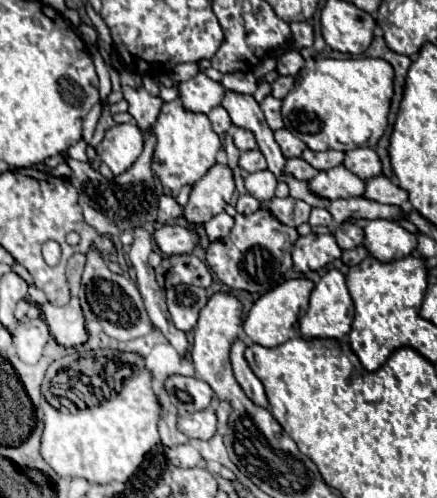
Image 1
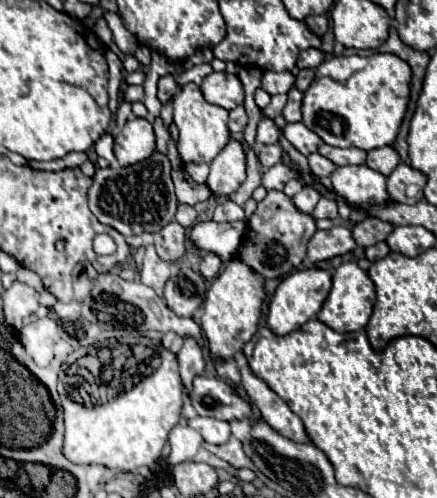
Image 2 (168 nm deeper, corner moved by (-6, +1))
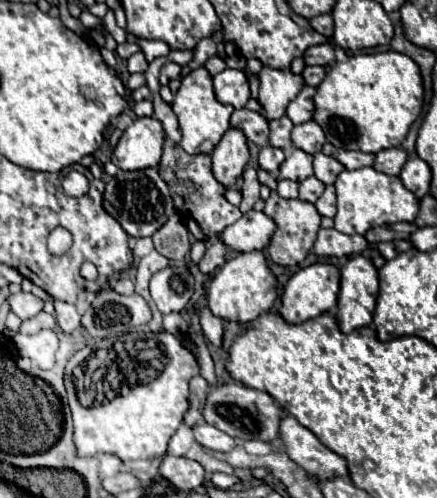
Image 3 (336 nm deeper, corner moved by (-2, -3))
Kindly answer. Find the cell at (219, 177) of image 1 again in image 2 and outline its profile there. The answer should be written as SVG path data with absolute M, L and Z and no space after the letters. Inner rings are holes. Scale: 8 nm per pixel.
M229 141L211 161L207 185L215 195L231 195L245 181L245 151L239 141Z

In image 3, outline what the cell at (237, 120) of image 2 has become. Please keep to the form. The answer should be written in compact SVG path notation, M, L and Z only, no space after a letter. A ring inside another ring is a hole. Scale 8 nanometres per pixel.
M239 109L231 115L231 127L239 129L251 143L265 145L267 143L267 119L251 109Z

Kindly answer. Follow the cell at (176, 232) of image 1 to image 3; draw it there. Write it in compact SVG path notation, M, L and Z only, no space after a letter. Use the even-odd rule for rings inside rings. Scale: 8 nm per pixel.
M251 209L237 223L233 223L225 231L221 231L217 235L217 239L235 253L247 253L253 249L263 251L267 247L267 241L273 235L273 231L275 231L273 219L269 219L261 211Z

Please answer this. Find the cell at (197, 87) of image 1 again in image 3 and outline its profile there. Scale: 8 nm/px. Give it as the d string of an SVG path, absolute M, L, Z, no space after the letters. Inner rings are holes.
M225 69L213 77L213 89L217 101L231 105L233 109L243 109L249 101L249 81L243 71Z

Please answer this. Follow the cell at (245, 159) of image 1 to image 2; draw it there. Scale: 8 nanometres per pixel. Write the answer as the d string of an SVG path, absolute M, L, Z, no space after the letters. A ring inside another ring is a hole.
M261 145L261 147L257 147L257 151L259 151L259 161L265 169L277 165L283 157L281 145Z

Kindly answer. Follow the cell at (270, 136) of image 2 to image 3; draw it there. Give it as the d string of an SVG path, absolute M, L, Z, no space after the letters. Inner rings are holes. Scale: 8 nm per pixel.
M287 117L281 119L271 119L269 121L269 145L271 147L281 147L281 149L291 149L293 143L289 139L289 133L293 129L293 123Z

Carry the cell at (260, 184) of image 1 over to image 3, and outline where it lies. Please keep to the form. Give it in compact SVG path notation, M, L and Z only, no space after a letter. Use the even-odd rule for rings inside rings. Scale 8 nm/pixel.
M293 149L283 165L279 167L279 173L277 173L277 181L283 181L283 179L291 179L291 181L297 181L301 183L303 179L307 179L309 175L313 175L313 155L301 151L301 149Z

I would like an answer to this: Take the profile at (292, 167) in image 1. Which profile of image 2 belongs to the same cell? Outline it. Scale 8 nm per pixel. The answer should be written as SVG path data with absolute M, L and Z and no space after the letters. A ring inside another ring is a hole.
M311 153L307 159L309 159L309 167L311 167L313 175L317 175L317 177L323 177L323 175L329 177L337 167L333 161L329 161L327 157L323 157L319 153Z

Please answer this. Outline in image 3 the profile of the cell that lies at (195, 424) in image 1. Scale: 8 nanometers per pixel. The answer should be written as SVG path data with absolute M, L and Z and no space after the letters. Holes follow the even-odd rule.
M199 421L199 425L195 425L193 433L195 433L197 443L201 443L203 447L207 447L211 451L231 451L237 445L233 437L215 429L213 425L209 425L205 421Z

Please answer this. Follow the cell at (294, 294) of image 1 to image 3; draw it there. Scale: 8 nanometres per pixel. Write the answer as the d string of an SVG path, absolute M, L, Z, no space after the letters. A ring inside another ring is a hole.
M315 263L301 271L297 271L285 285L283 297L281 297L281 309L279 315L291 323L301 325L307 319L319 317L327 311L333 311L337 305L337 293L339 293L339 269L329 263Z

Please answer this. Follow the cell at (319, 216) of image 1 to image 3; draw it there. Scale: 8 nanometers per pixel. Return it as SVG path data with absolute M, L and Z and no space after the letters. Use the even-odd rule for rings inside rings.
M327 185L323 195L315 201L315 209L319 215L323 217L335 217L335 187L333 185Z

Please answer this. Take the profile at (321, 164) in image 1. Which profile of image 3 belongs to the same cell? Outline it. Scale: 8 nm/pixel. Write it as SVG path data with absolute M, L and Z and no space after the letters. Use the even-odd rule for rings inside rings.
M325 143L323 145L323 153L329 155L329 157L335 157L345 169L359 169L359 167L373 165L373 159L375 159L375 155L371 155L371 153L339 149L339 147L333 147L331 143Z

